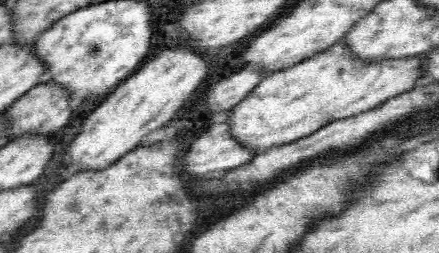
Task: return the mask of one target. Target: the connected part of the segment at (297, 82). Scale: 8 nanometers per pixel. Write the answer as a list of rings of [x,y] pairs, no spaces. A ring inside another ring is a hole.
[[[342,42],[336,43],[295,67],[263,77],[232,107],[225,121],[227,135],[240,149],[254,155],[289,145],[331,121],[369,111],[393,95],[411,91],[420,83],[416,77],[420,59],[415,56],[363,65],[347,57]]]

